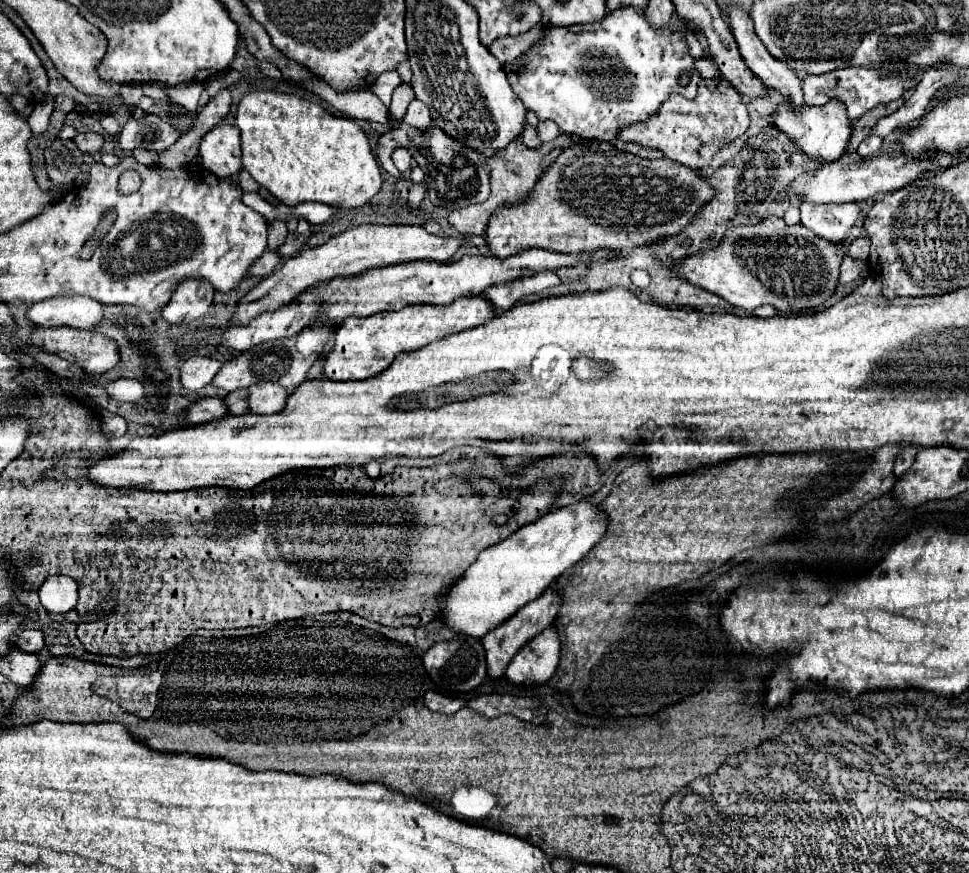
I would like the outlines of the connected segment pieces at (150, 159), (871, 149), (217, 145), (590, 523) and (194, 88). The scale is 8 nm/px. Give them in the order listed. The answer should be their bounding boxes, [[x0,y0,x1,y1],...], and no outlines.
[[132,149,158,165],[858,135,882,157],[200,125,242,177],[442,497,608,637],[168,83,200,111]]

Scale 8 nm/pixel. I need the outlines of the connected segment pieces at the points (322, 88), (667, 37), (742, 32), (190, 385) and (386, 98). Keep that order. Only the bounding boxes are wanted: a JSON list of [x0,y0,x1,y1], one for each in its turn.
[[304,81,398,127],[504,9,700,141],[730,7,802,105],[180,357,222,391],[370,71,402,107]]

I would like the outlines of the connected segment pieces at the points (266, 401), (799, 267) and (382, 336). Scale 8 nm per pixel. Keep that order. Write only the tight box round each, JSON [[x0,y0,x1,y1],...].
[[248,381,288,415],[675,217,842,313],[324,295,496,381]]

